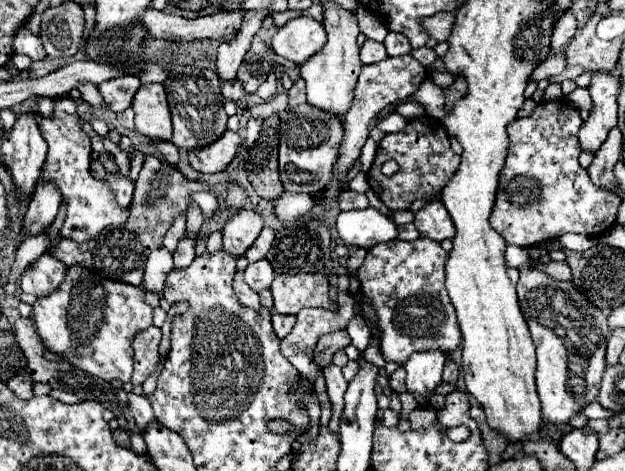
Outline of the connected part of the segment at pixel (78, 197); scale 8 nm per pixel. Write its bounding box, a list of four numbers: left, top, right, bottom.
[36,97,128,243]

